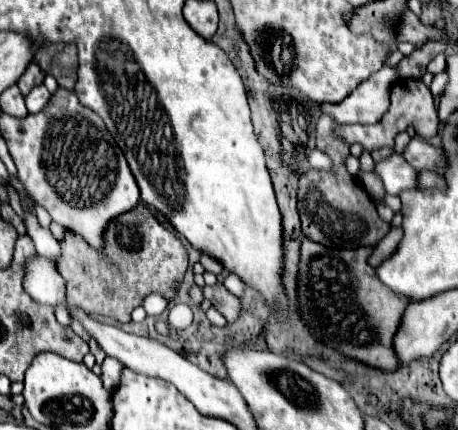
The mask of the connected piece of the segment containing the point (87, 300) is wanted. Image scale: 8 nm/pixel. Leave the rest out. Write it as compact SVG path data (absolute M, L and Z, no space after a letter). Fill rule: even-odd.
M140 203L132 211L126 211L108 223L102 251L90 247L82 235L64 229L56 265L66 279L68 301L72 307L80 307L90 315L106 315L126 323L130 321L132 309L142 305L148 293L158 291L168 299L176 295L174 283L182 279L188 269L188 253L176 231L162 223L146 203Z

